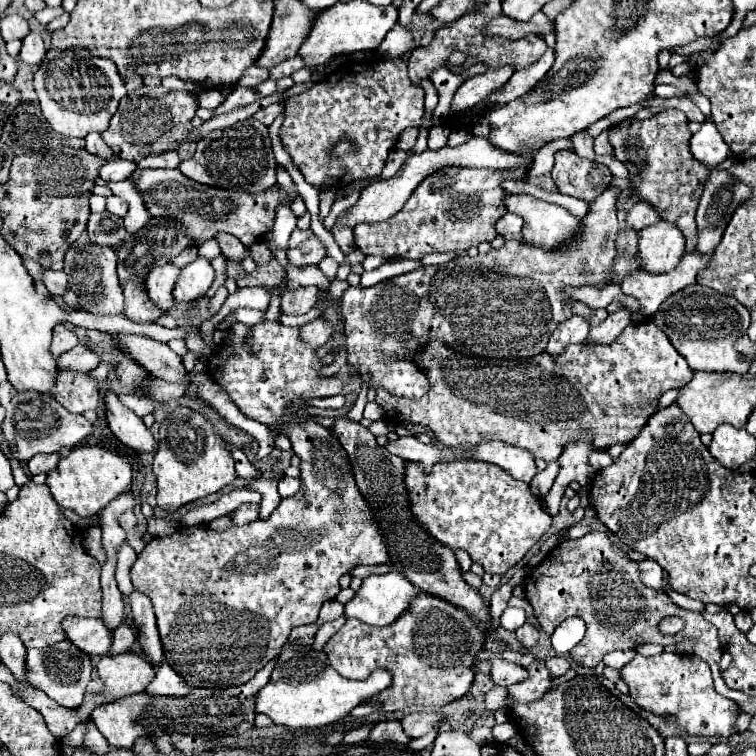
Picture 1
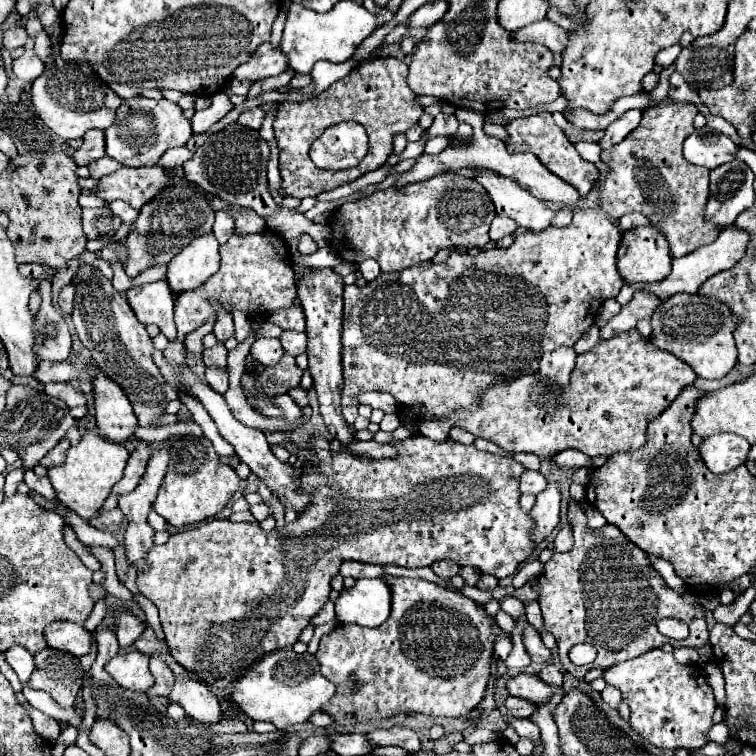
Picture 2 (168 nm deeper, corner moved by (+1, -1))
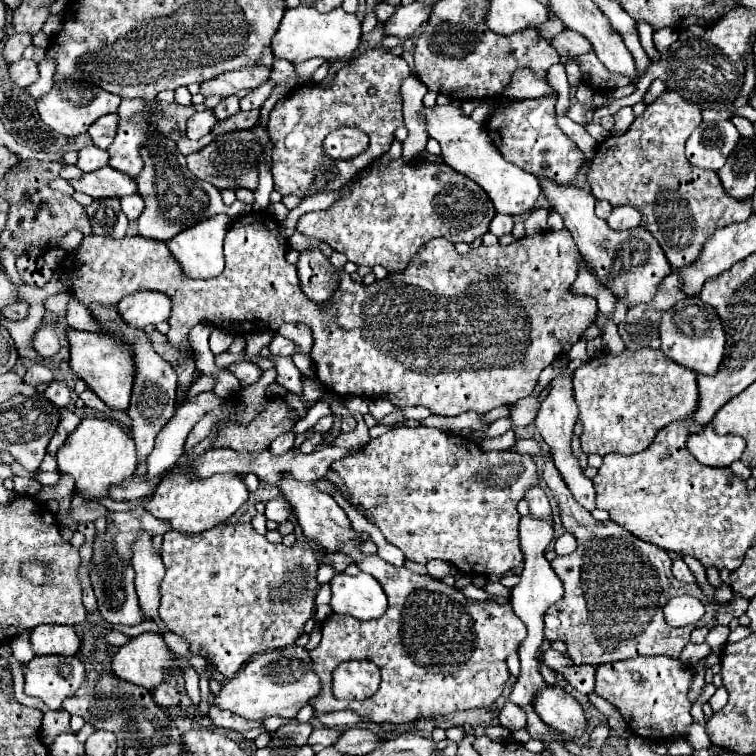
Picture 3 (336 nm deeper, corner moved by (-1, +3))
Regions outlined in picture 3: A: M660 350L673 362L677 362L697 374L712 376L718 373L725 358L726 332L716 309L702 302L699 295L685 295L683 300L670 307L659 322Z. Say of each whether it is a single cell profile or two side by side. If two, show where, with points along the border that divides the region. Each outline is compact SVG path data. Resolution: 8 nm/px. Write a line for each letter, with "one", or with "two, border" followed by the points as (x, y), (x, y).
A: one

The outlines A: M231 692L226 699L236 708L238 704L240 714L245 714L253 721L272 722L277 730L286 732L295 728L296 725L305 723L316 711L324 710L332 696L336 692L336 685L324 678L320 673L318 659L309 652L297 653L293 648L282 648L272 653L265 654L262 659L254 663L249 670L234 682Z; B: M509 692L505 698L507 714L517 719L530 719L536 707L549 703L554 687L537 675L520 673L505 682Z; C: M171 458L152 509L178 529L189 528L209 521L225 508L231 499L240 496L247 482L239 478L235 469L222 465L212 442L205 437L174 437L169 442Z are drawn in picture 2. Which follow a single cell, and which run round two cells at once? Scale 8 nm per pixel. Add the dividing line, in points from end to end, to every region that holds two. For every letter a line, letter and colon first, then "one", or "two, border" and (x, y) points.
A: one
B: two, border (509, 695), (516, 695), (531, 701), (537, 706)
C: one

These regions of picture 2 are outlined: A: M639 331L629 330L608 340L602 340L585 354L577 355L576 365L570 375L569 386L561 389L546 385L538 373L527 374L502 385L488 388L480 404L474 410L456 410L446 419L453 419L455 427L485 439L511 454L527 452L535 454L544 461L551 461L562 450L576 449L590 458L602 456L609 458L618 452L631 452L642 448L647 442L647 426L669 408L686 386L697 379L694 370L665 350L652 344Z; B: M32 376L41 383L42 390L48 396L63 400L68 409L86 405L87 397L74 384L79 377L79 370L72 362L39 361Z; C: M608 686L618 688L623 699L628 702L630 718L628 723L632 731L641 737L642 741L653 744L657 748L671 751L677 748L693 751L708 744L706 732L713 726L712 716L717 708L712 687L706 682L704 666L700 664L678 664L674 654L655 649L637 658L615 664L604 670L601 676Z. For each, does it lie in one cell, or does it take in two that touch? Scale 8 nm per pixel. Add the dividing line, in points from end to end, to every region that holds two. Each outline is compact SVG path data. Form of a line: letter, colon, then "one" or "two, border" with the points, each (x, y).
A: one
B: two, border (73, 382), (51, 382), (42, 386)
C: one

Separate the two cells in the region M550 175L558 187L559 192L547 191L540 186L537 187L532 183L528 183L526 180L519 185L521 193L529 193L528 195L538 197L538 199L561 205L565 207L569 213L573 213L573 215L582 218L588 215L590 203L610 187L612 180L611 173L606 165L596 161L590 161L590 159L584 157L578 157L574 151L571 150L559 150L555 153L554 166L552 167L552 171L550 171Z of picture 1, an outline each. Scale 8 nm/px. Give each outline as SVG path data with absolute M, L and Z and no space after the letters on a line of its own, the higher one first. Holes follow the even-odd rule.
M559 150L550 171L559 193L592 203L611 185L612 176L606 165L578 157L574 151Z
M527 180L519 185L519 189L521 189L521 193L529 193L528 195L538 197L538 199L561 205L565 207L569 213L573 213L573 215L577 215L577 217L585 218L589 213L590 203L586 203L583 200L568 195L563 195L559 192L547 191L540 186L537 187L532 183L528 183Z

